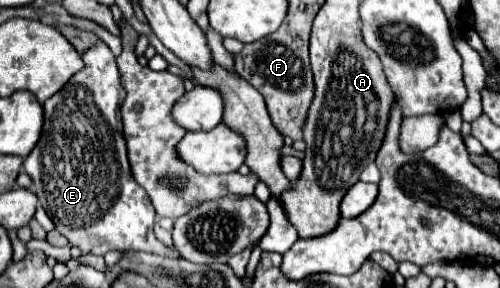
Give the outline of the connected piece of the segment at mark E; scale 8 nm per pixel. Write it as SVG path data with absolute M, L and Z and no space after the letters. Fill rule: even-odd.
M97 42L87 54L83 54L85 68L79 70L57 94L53 94L45 104L43 132L31 154L23 162L23 170L31 176L31 190L37 194L41 206L47 210L55 228L71 242L71 246L81 248L85 254L105 256L109 250L141 250L169 258L181 258L173 248L159 242L153 234L155 208L147 192L133 180L127 144L121 128L119 106L125 98L121 86L121 72L117 68L115 56L107 44Z

